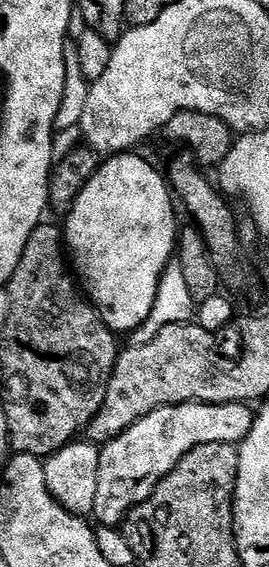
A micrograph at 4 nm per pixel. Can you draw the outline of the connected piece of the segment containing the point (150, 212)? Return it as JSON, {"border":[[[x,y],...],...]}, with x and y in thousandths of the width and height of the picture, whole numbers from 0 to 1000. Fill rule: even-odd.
{"border":[[[465,268],[390,277],[364,303],[349,303],[349,310],[335,310],[335,317],[279,337],[268,365],[230,392],[264,474],[327,531],[435,593],[476,589],[487,582],[491,587],[517,584],[558,550],[580,545],[587,508],[610,476],[643,460],[662,425],[658,365],[628,323],[599,302],[591,307],[543,280],[513,273],[506,268]]]}

